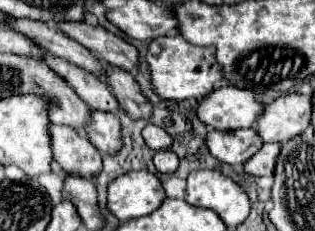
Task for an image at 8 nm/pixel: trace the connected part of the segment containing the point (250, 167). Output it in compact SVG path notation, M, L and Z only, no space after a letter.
M274 142L274 144L264 144L260 148L260 152L256 152L246 164L244 164L244 172L252 174L252 176L272 176L274 174L274 162L280 154L282 144Z

